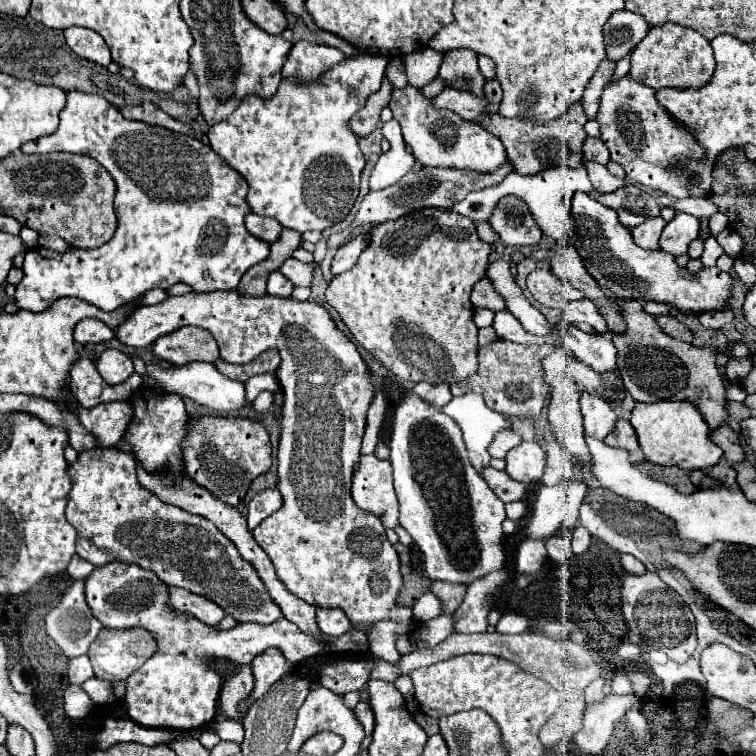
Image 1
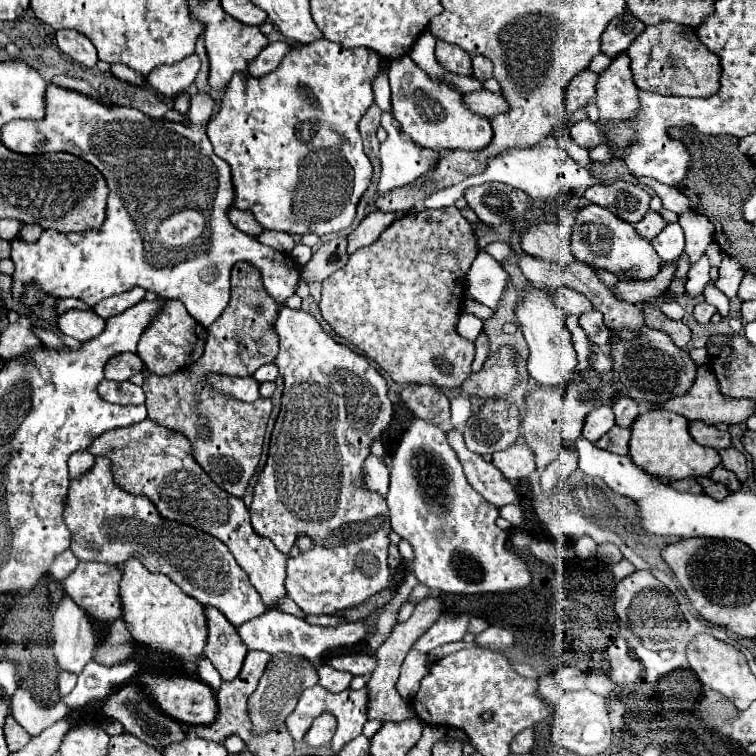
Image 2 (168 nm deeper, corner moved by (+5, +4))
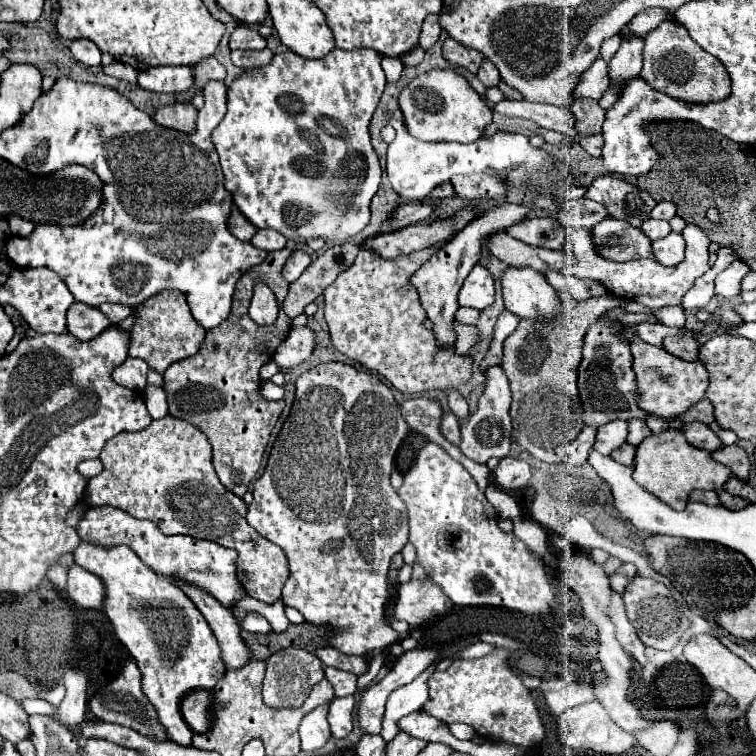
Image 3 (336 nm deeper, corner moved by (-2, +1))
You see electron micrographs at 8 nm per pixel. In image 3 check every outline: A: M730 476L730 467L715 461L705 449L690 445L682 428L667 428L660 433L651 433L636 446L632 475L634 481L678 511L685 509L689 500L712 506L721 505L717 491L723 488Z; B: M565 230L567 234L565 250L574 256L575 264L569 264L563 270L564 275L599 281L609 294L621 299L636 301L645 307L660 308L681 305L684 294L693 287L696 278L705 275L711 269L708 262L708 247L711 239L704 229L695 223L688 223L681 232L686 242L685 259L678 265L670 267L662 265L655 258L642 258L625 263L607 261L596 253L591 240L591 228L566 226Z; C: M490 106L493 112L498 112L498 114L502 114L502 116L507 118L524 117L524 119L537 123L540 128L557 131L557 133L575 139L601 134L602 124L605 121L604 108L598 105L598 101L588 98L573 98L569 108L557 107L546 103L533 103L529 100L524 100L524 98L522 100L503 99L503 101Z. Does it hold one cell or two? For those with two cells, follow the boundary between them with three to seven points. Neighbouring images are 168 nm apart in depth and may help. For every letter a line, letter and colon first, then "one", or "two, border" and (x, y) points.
A: two, border (716, 492), (711, 489), (695, 489), (689, 494), (689, 499)
B: one
C: two, border (569, 107), (575, 120), (574, 129), (577, 138)

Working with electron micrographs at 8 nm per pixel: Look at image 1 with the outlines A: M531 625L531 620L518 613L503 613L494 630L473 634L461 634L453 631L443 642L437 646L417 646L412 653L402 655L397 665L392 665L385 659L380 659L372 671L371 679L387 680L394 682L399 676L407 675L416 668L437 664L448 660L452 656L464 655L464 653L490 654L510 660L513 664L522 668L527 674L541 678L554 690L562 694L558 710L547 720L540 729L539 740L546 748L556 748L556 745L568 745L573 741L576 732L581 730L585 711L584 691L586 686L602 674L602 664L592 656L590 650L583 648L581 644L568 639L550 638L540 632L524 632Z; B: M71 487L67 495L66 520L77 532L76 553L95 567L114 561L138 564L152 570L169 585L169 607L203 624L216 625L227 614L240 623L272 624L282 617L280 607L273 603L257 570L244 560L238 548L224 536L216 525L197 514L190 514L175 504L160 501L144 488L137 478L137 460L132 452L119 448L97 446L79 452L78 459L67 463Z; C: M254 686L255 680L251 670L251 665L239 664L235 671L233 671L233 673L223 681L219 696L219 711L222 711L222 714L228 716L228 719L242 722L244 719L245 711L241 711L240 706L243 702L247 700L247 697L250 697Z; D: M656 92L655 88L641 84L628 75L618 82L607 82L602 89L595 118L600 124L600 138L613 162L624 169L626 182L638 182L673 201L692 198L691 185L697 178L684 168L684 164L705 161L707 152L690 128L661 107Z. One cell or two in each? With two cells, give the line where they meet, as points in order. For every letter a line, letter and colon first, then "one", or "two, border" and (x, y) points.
A: two, border (494, 630), (508, 634), (523, 632)
B: two, border (169, 587), (183, 587), (193, 593), (208, 597), (217, 603), (226, 614)
C: one
D: one

